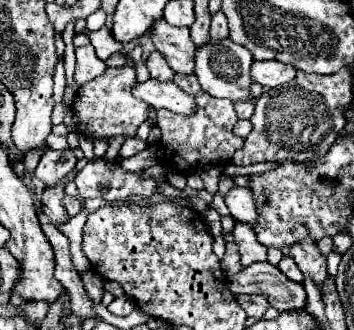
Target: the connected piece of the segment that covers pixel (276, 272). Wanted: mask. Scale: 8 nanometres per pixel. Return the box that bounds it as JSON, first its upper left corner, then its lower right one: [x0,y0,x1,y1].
[229,261,307,311]

